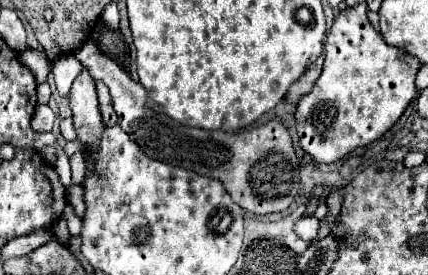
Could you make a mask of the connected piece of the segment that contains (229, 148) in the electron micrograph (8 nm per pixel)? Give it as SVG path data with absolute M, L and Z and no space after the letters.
M87 41L75 57L89 67L93 79L101 79L113 97L113 105L117 109L121 129L137 143L149 157L165 161L177 161L179 167L191 169L199 175L207 175L223 183L229 191L231 199L249 213L275 213L285 211L293 199L299 195L299 161L295 157L291 137L287 129L279 121L269 121L263 127L241 131L241 133L227 133L227 131L205 131L195 127L185 127L167 115L155 113L147 109L145 89L135 83L115 61L101 55L97 47Z

